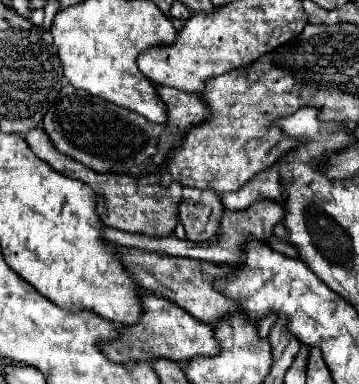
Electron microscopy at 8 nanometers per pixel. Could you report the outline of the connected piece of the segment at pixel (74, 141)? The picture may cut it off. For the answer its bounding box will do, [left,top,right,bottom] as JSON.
[42,85,206,177]

